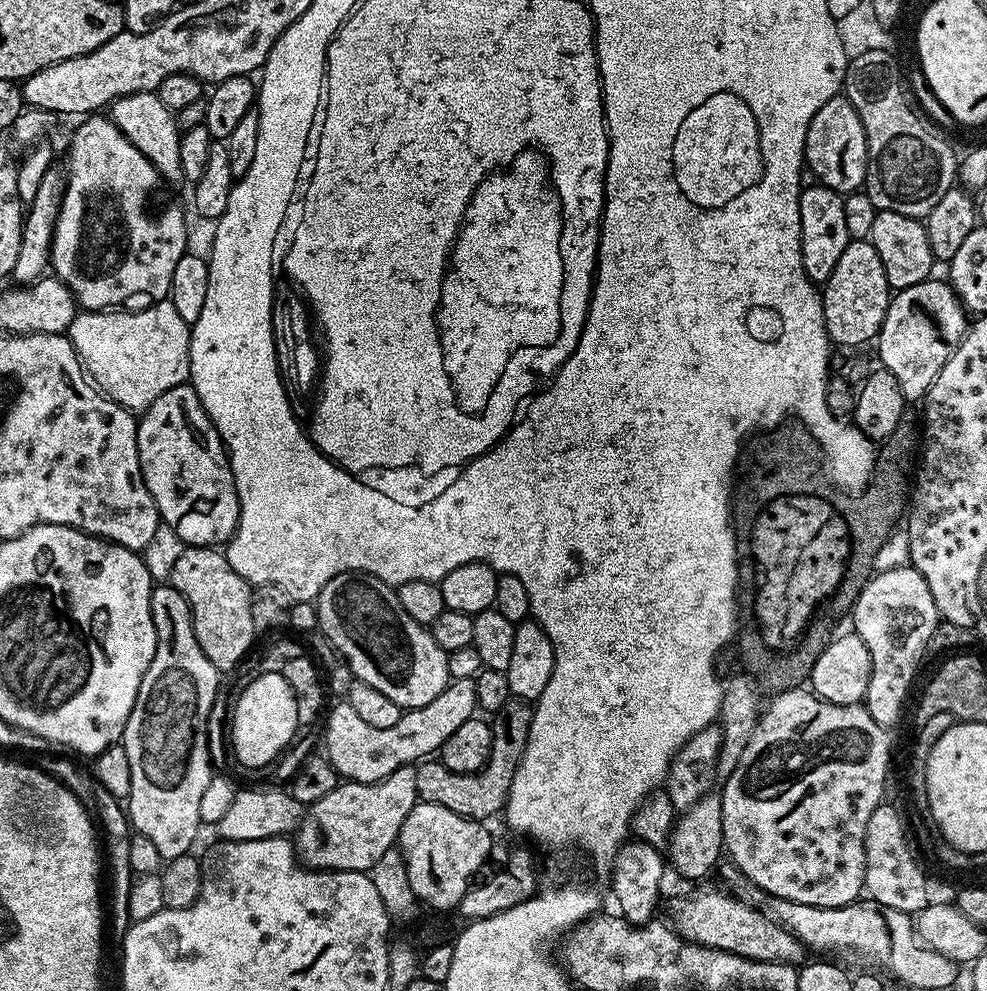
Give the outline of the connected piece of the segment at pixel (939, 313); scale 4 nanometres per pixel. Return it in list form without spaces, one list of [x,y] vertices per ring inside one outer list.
[[[929,278],[909,288],[899,289],[889,299],[888,313],[880,327],[879,363],[898,378],[898,386],[902,386],[902,394],[908,402],[923,401],[934,378],[938,378],[942,366],[946,366],[950,354],[954,354],[962,342],[970,323],[951,283],[936,279]]]

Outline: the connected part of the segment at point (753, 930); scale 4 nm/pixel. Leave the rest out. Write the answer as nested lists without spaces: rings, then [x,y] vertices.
[[[708,888],[705,892],[696,892],[693,896],[686,897],[673,910],[670,923],[688,943],[698,944],[702,948],[733,952],[748,960],[771,960],[778,964],[799,965],[805,959],[803,956],[806,955],[806,949],[798,937],[780,924],[775,924],[759,907],[744,900],[739,900],[728,892],[715,892]]]

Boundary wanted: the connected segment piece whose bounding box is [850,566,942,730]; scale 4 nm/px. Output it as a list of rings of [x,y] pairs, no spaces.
[[[911,566],[876,572],[858,594],[850,609],[851,627],[870,650],[870,686],[866,697],[869,714],[889,730],[904,712],[904,699],[912,688],[912,679],[929,651],[928,643],[942,617],[936,609],[934,594],[922,574]]]

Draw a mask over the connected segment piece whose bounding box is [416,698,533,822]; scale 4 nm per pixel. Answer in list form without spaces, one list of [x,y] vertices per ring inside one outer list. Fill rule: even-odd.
[[[515,698],[508,701],[508,705],[498,716],[500,728],[498,724],[498,735],[492,741],[492,753],[479,772],[455,772],[440,763],[439,759],[425,759],[416,768],[417,797],[425,804],[446,806],[446,810],[454,810],[454,814],[466,816],[469,820],[488,822],[499,808],[501,811],[507,805],[512,779],[526,750],[532,710],[533,705],[529,701]]]

